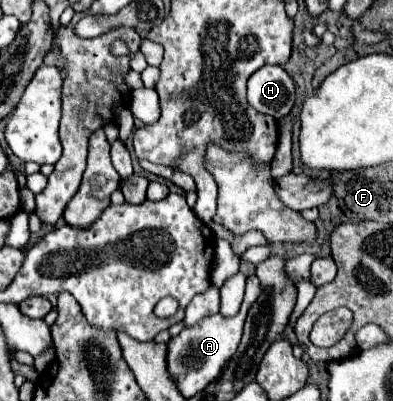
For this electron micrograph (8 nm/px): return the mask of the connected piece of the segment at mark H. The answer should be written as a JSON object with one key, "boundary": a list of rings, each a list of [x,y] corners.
{"boundary":[[[264,65],[248,79],[248,101],[254,109],[282,119],[294,107],[296,87],[280,65]]]}

